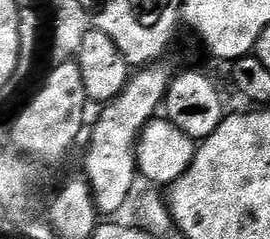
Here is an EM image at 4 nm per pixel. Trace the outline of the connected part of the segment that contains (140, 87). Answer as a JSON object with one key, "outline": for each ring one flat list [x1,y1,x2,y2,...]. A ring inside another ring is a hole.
{"outline":[[152,64,136,69,122,90,112,102,106,103,91,130,91,147,83,162,82,173,93,192,93,200,100,215,115,216,119,209,131,198,135,190,137,167,135,165,135,146,139,134,151,119,160,113,164,105,169,73,163,64]]}

